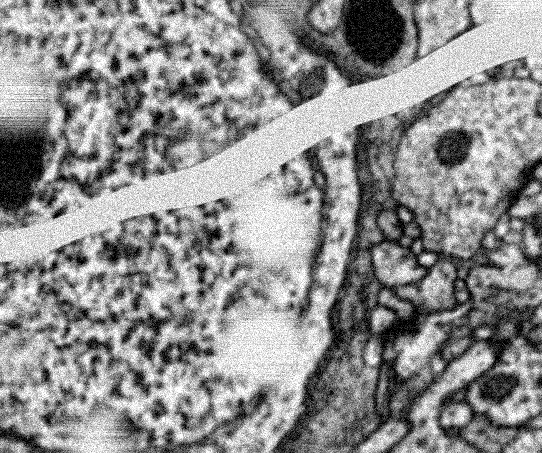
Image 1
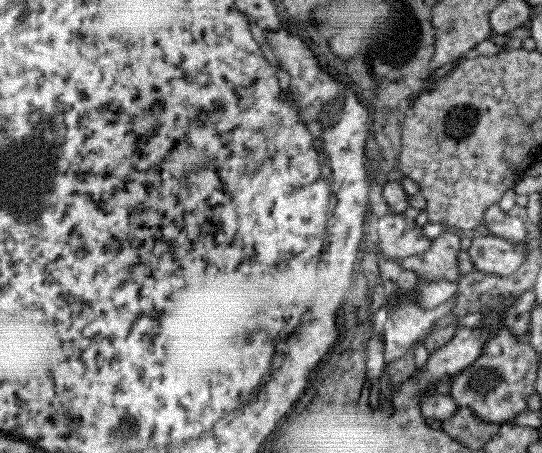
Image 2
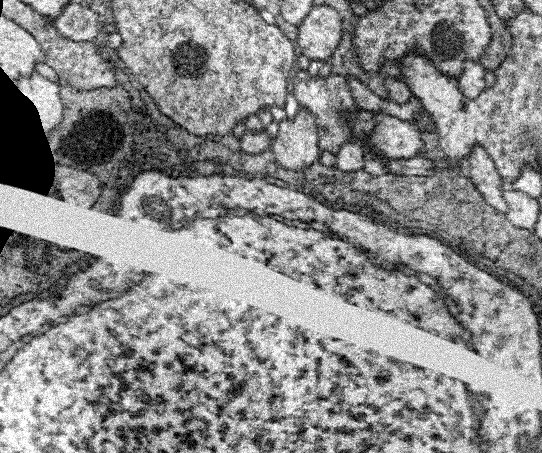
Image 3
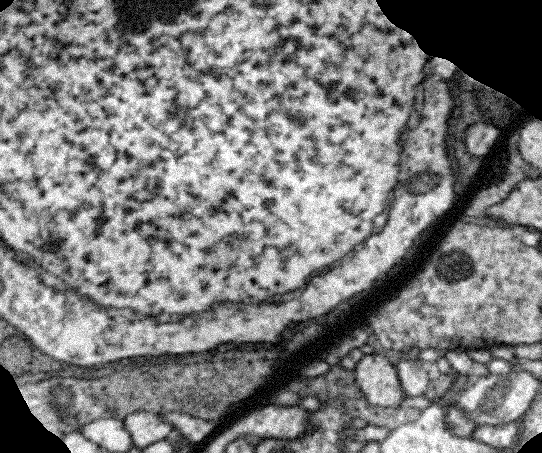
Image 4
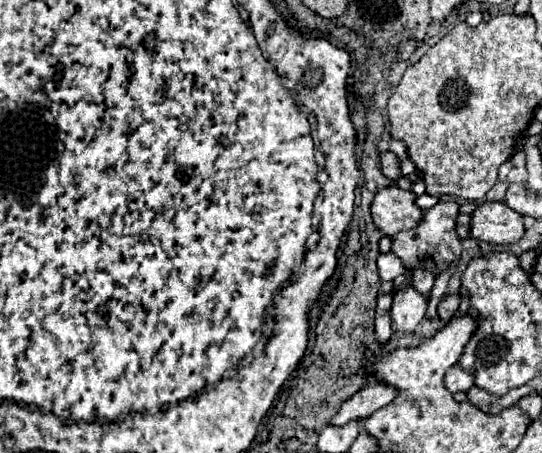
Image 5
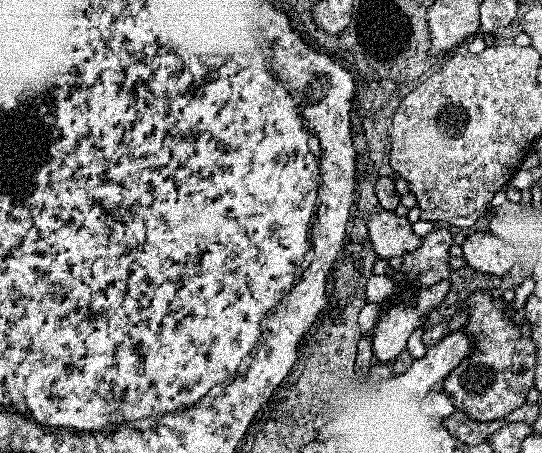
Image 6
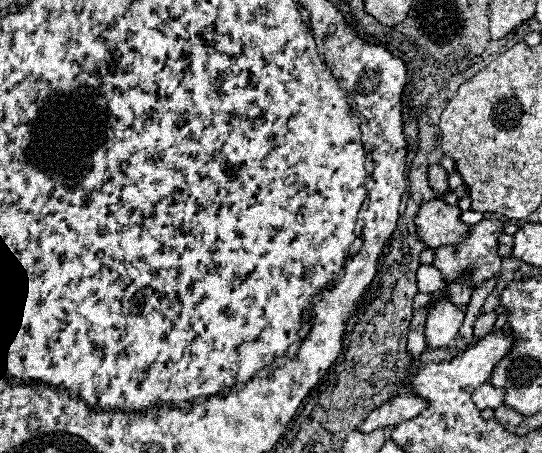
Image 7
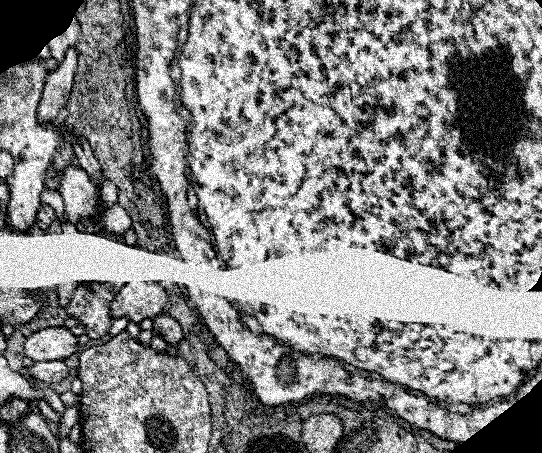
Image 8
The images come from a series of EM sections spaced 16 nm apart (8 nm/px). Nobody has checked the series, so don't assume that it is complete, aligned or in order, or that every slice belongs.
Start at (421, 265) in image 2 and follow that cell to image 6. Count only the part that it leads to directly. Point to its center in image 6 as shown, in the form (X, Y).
(429, 265)

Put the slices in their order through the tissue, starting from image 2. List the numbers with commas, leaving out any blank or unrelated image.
2, 1, 4, 6, 8, 3, 7, 5

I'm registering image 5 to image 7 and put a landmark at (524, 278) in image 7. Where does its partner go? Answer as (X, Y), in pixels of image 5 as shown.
(485, 257)

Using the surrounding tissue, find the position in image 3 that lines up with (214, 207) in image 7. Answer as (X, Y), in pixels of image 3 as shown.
(275, 402)

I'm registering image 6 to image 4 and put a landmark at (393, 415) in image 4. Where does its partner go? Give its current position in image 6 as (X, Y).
(522, 266)

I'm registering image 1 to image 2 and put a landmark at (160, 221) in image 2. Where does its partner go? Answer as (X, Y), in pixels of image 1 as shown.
(155, 228)

